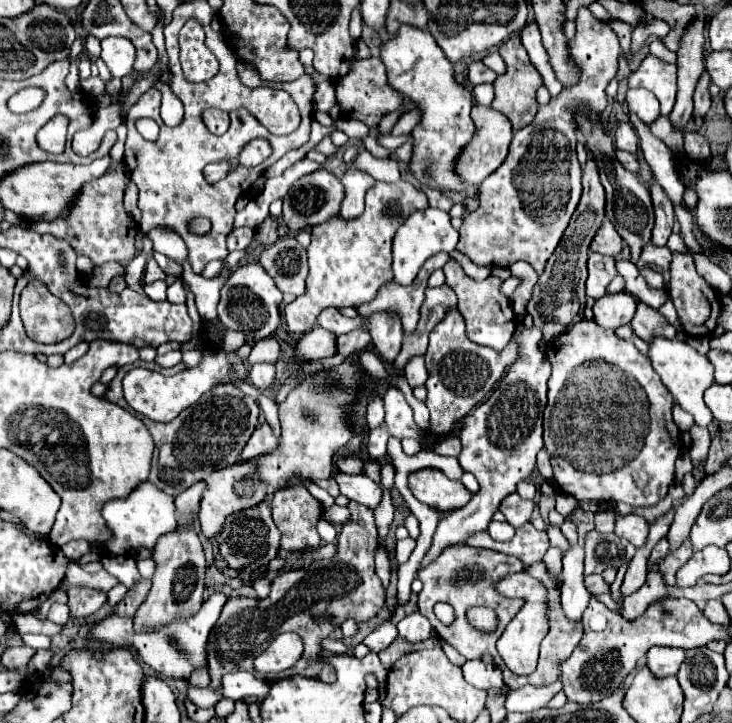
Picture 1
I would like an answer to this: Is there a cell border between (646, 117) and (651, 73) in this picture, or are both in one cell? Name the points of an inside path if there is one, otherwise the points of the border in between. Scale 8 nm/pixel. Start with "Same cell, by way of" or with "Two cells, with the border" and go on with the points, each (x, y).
Two cells, with the border (630, 88), (645, 88), (646, 90), (652, 91), (653, 95), (655, 95), (660, 105), (660, 116)

